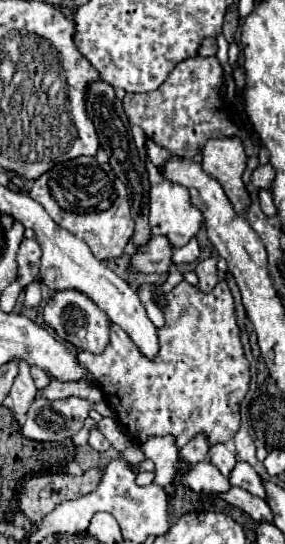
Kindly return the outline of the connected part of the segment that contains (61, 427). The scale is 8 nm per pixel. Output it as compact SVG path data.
M37 397L27 411L23 435L33 441L63 441L83 429L91 410L100 411L103 417L116 419L115 412L104 400L91 403L81 397L69 397L63 401Z

